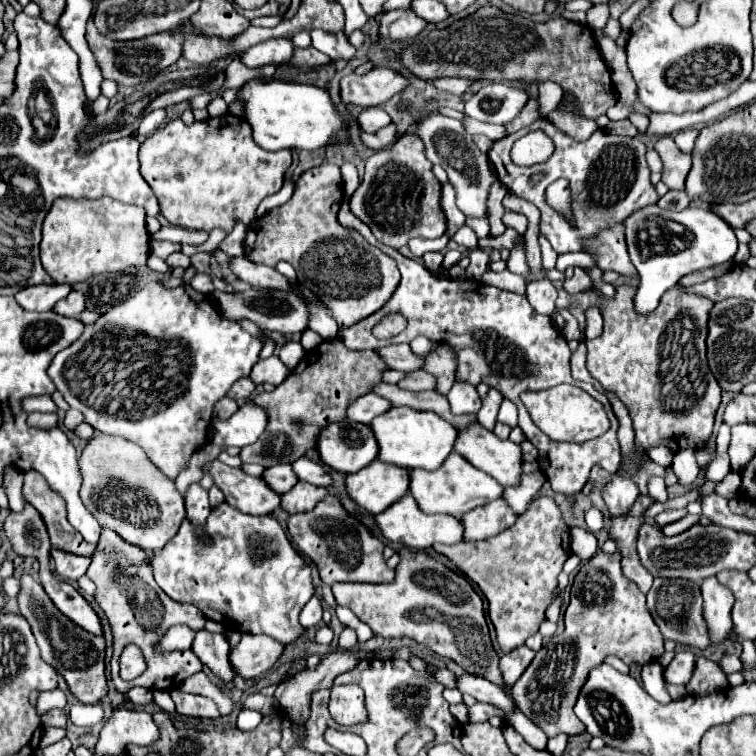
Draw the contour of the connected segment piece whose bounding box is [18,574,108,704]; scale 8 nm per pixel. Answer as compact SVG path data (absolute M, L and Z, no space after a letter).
M28 574L22 576L20 584L22 584L22 588L18 594L18 606L36 636L38 648L42 652L42 660L48 662L56 672L60 672L66 678L70 692L80 702L84 702L84 704L100 702L108 694L108 684L106 684L106 674L104 674L104 668L106 668L104 666L104 656L106 656L104 638L88 634L82 628L78 628L76 624L70 624L70 620L66 620L66 616L62 616L62 612L58 612L58 608L54 608L52 600L46 596L44 588Z

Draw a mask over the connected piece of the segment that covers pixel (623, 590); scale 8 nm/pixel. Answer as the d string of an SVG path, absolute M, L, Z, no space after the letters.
M598 550L580 566L564 622L566 630L546 640L512 688L518 708L550 738L556 734L574 736L584 732L584 724L572 708L582 682L586 682L586 672L594 664L602 664L608 654L614 654L626 664L638 662L644 666L664 654L664 638L646 608L646 596L622 574L620 552L606 554Z

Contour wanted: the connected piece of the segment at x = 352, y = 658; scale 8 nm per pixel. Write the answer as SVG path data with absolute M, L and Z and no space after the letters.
M338 648L338 650L330 652L316 668L306 668L306 670L302 670L302 672L298 672L296 676L292 676L290 680L286 680L286 682L282 682L282 684L276 686L274 696L278 698L282 710L296 722L298 732L302 732L302 720L306 720L306 716L310 714L310 696L312 696L312 692L318 690L318 688L330 688L332 680L334 680L338 674L344 674L344 672L352 670L354 664L358 664L358 662L364 660L364 658L368 658L368 652L366 652L366 650L360 650L360 648L342 650L342 648Z

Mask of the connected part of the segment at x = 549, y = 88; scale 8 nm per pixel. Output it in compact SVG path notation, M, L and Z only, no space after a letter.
M542 82L538 86L538 103L540 104L540 112L543 118L547 118L550 110L556 108L556 104L562 98L562 88L556 82Z

